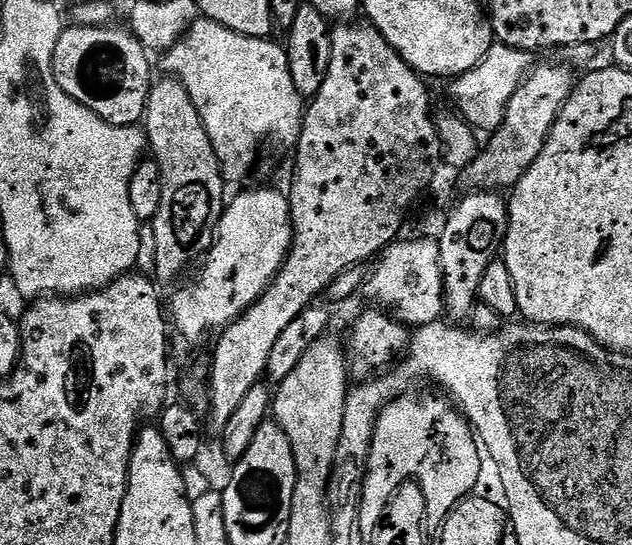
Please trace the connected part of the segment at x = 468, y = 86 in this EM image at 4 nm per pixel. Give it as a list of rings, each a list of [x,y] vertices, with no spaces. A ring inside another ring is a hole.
[[[494,43],[487,56],[474,69],[460,74],[450,83],[451,96],[464,118],[475,128],[492,134],[501,126],[511,96],[518,90],[533,66],[532,55],[526,50],[513,49]]]

